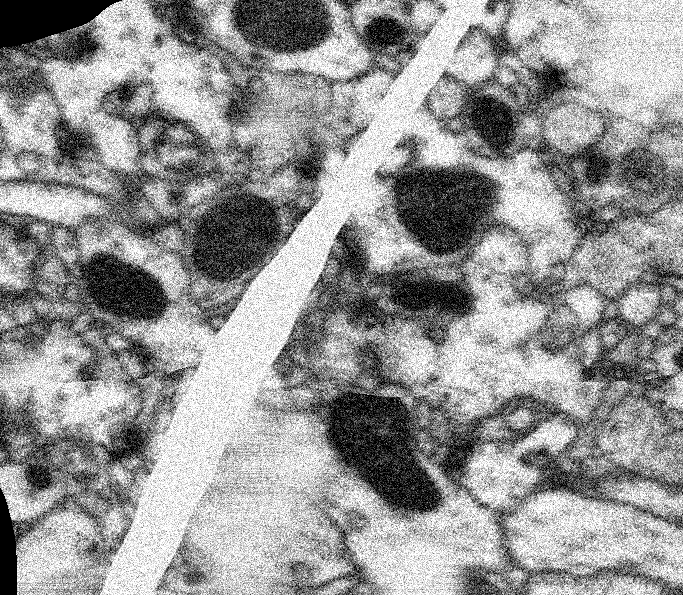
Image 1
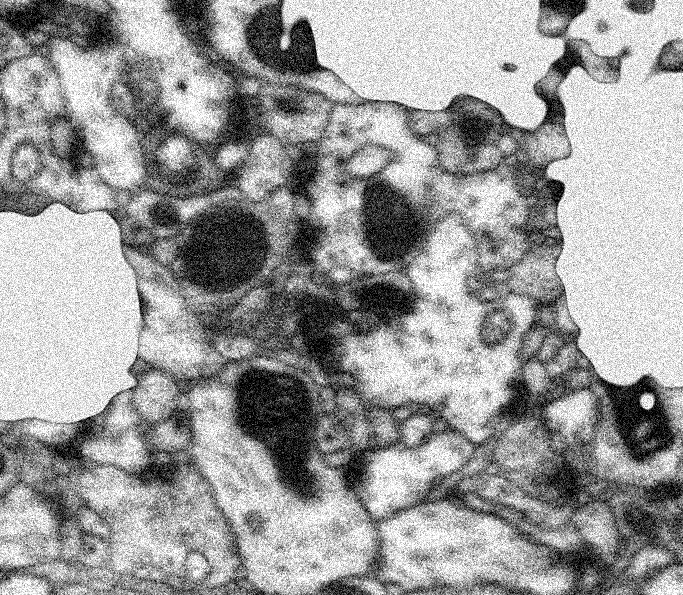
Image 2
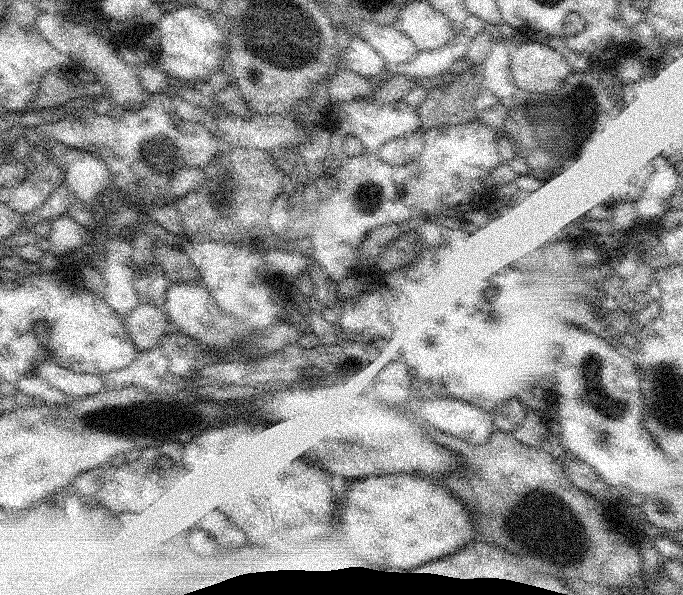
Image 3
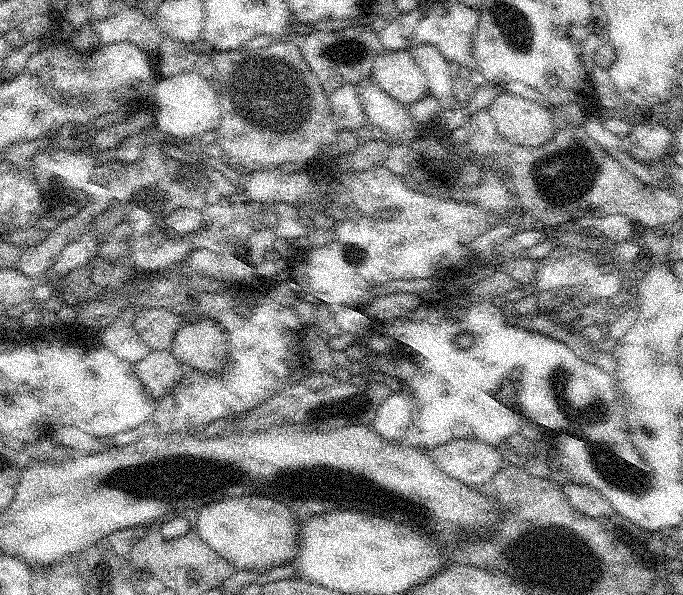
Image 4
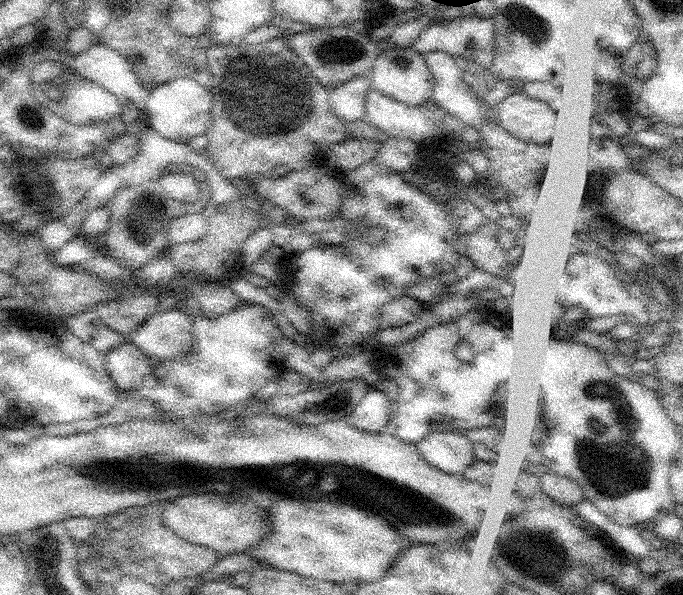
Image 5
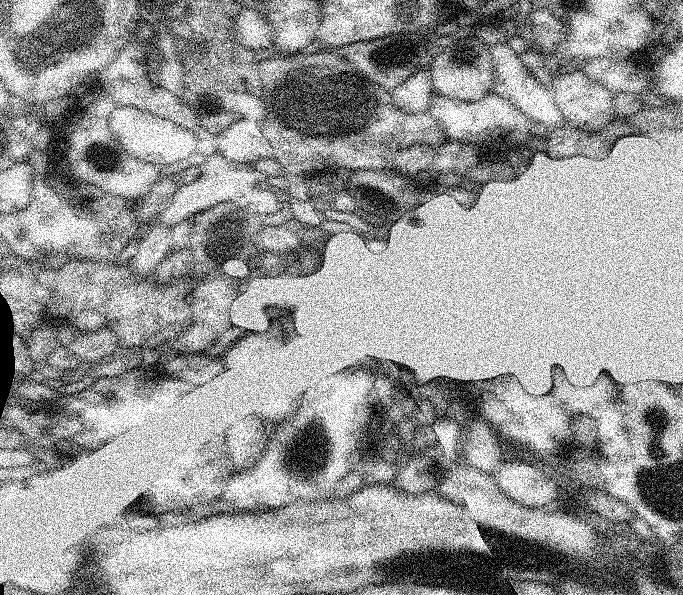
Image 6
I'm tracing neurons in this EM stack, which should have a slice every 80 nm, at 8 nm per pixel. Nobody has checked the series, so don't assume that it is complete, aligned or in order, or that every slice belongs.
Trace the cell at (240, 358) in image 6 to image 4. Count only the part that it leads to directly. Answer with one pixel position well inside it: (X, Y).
(201, 345)

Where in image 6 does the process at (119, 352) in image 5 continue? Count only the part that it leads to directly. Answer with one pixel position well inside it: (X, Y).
(246, 438)

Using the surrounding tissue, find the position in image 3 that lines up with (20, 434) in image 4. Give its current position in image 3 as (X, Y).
(3, 371)

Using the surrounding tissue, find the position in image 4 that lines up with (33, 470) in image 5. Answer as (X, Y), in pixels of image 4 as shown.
(81, 481)

